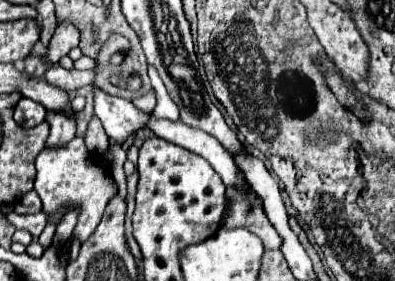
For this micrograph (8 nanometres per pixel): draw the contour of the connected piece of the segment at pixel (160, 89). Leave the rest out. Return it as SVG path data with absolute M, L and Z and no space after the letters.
M149 65L149 77L151 77L151 85L155 89L155 95L157 95L157 107L153 109L153 117L159 117L159 119L169 119L169 121L175 121L179 119L179 109L177 105L173 103L173 99L169 97L163 81L157 77L157 71L153 71L153 67Z

